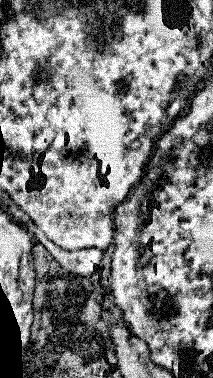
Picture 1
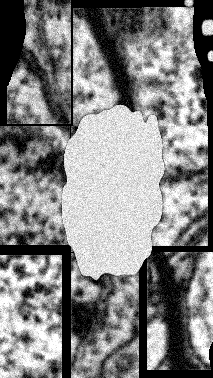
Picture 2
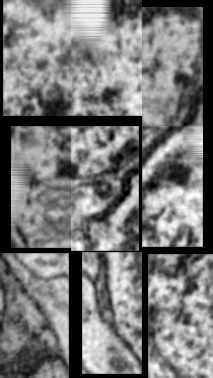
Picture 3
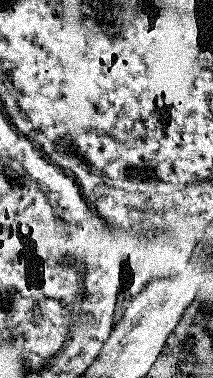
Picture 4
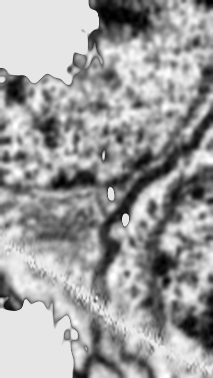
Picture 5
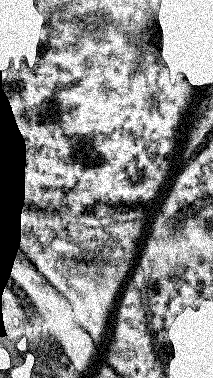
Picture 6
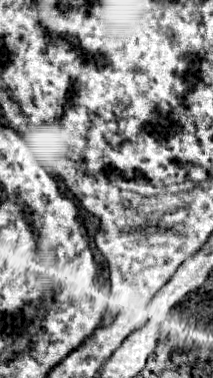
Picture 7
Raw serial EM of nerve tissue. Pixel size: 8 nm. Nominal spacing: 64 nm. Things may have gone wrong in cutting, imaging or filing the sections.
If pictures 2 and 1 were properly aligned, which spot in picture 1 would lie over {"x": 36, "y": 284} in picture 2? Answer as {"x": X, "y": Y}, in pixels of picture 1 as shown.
{"x": 204, "y": 263}

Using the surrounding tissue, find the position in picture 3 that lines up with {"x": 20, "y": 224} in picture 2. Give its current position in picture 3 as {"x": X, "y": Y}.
{"x": 198, "y": 233}

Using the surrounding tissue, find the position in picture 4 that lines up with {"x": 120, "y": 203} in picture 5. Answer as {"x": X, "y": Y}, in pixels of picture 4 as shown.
{"x": 92, "y": 198}

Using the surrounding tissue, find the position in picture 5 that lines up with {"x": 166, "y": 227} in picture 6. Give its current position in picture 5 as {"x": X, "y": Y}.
{"x": 169, "y": 209}

